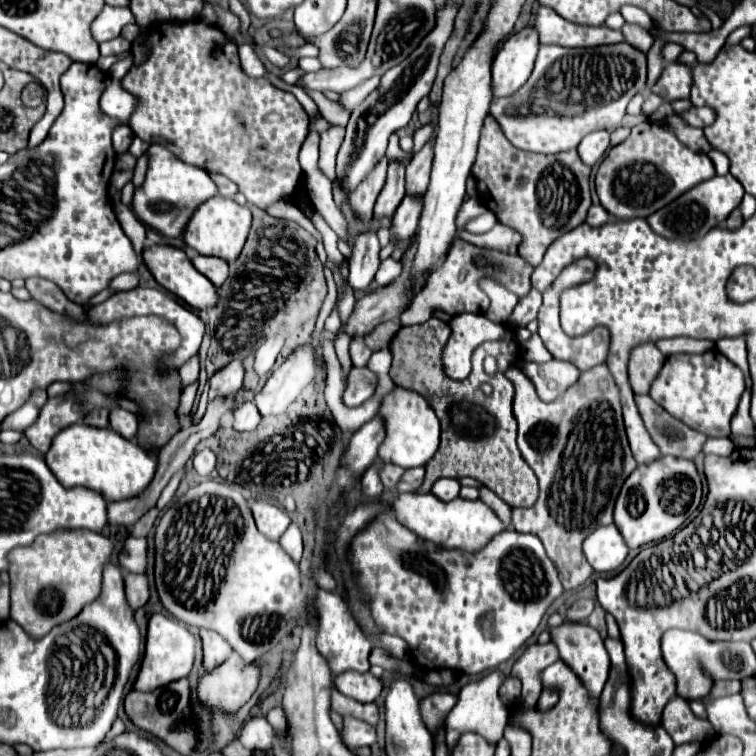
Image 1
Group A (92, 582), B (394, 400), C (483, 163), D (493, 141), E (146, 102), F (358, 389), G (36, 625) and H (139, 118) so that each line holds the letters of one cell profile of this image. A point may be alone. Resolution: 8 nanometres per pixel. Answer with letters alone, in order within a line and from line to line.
A G
B
C D
E H
F

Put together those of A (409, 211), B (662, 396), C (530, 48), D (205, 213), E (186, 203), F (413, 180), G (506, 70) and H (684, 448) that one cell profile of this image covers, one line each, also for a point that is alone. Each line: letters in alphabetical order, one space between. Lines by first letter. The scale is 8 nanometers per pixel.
A
B
C G
D
E
F
H

